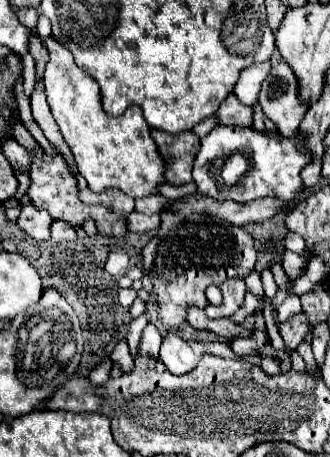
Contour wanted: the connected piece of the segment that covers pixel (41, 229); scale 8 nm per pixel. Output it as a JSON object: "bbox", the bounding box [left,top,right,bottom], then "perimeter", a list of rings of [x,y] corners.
{"bbox":[16,204,52,240],"perimeter":[[[22,204],[22,212],[16,220],[16,224],[34,240],[48,240],[50,238],[50,224],[52,224],[52,216],[48,216],[48,212],[40,210],[36,212],[36,208],[28,208],[28,204]]]}

